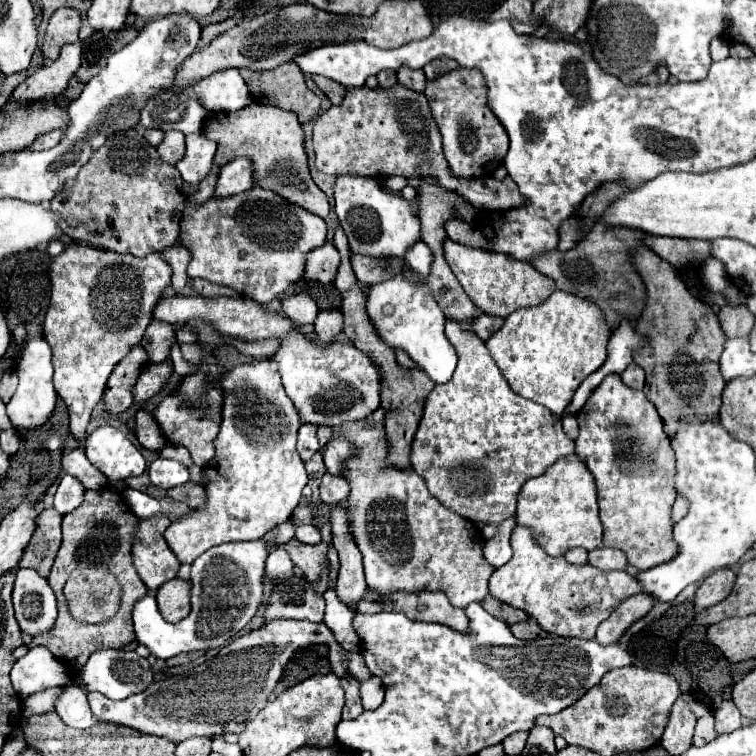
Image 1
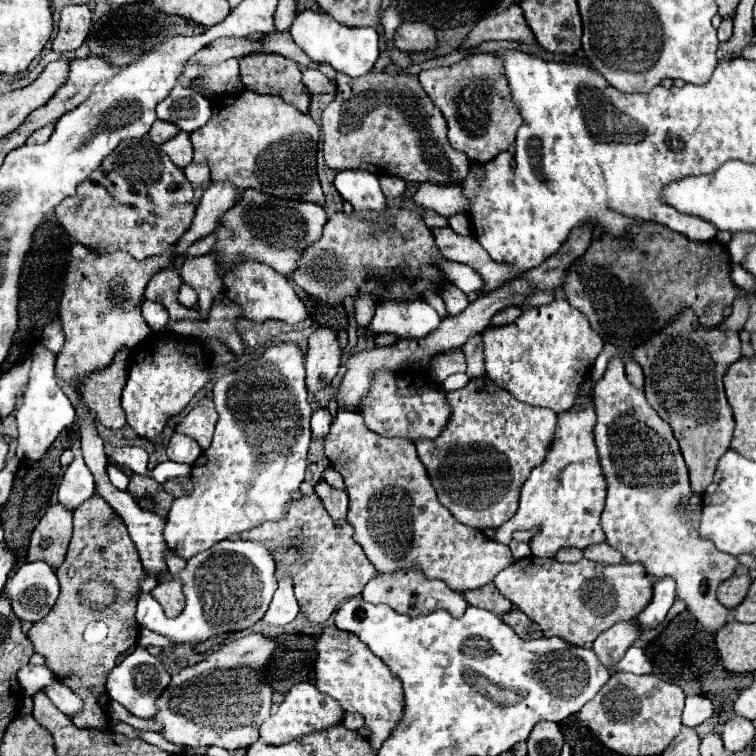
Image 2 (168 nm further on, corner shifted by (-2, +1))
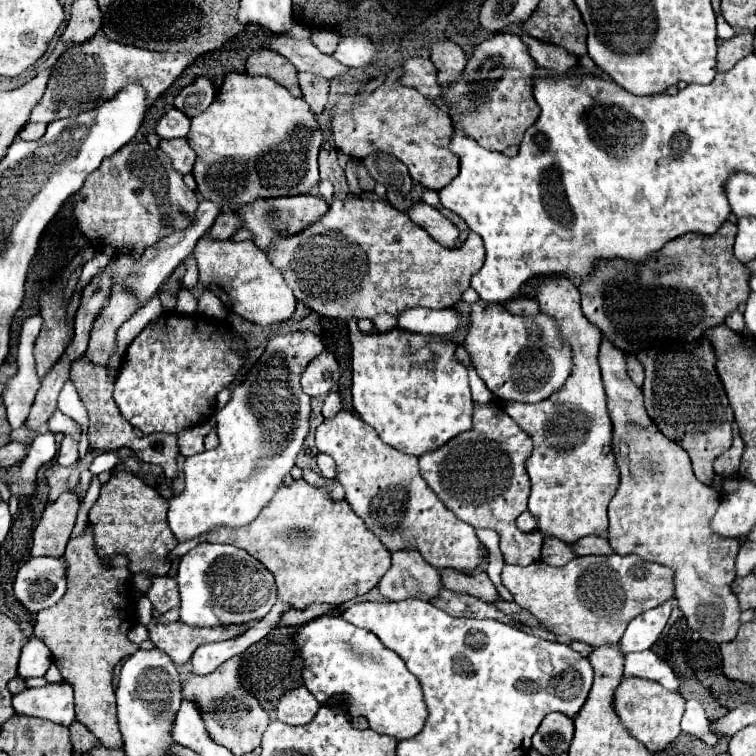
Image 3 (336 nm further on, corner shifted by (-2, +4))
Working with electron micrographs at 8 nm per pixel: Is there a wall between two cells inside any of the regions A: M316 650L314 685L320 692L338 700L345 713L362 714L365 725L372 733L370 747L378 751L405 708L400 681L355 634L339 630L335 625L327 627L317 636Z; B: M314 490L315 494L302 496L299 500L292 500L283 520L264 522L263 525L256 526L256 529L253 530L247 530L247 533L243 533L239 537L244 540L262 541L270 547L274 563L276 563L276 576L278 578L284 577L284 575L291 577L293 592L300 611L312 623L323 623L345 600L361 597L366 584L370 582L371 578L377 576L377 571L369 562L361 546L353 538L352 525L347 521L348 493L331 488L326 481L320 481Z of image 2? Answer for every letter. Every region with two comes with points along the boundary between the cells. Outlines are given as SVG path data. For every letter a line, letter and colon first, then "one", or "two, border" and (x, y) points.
A: one
B: two, border (315, 492), (321, 501), (322, 507), (337, 526), (346, 521)

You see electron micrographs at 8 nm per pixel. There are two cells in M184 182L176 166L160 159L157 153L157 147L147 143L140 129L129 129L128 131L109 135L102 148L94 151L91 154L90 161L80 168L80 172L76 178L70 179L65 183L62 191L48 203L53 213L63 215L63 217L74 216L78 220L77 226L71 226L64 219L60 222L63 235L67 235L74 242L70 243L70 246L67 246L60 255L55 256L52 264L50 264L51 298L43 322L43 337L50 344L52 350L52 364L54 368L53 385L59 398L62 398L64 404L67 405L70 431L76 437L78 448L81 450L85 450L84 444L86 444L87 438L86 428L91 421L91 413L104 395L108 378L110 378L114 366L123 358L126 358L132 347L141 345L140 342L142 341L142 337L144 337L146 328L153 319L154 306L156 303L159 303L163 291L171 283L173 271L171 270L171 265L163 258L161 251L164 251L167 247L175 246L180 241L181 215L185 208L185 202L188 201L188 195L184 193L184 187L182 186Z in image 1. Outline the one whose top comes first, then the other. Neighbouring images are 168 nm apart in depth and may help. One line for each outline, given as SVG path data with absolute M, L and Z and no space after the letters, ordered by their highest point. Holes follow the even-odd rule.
M129 129L109 135L102 148L94 151L90 161L80 168L76 178L65 183L62 191L48 204L55 214L77 218L77 226L71 226L64 219L60 222L63 235L74 242L141 258L164 251L180 241L181 215L188 201L182 186L184 182L176 166L160 159L157 147L147 143L140 129Z
M73 242L53 258L50 264L51 298L43 322L43 337L52 350L53 385L67 405L70 431L76 437L79 449L85 450L91 413L104 395L114 366L126 358L132 347L141 345L146 328L153 319L154 306L171 283L172 275L171 265L163 258L162 252L138 258Z

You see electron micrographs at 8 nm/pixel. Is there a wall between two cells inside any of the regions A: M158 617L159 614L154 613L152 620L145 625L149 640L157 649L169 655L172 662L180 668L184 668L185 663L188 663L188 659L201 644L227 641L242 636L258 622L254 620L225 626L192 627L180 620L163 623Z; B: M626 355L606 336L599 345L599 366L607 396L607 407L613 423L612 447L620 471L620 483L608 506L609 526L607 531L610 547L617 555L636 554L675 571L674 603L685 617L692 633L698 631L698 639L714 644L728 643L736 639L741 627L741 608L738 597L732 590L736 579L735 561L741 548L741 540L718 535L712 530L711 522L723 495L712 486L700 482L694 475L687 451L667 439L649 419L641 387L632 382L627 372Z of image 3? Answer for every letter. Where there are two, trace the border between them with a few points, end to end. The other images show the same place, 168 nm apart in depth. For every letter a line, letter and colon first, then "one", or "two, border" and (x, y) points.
A: one
B: one

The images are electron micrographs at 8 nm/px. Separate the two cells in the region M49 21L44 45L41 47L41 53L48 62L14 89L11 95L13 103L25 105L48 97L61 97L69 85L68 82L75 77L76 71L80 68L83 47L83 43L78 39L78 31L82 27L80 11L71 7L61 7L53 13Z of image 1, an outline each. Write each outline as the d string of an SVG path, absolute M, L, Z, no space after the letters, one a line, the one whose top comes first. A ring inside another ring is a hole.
M61 7L50 17L48 31L41 47L41 53L46 61L58 59L62 46L78 41L82 27L80 11L71 7Z
M79 40L62 46L58 59L46 62L14 89L13 103L25 105L48 97L61 97L80 68L82 47Z

